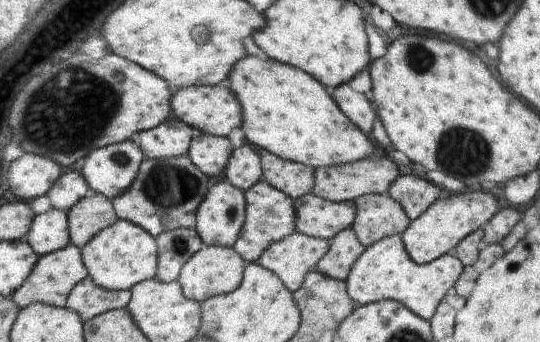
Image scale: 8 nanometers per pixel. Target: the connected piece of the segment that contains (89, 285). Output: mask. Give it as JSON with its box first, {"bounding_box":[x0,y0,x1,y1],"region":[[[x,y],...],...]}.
{"bounding_box":[66,276,131,322],"region":[[[90,276],[84,278],[84,280],[78,282],[76,286],[68,294],[66,301],[66,308],[74,310],[80,317],[82,322],[86,322],[99,314],[108,312],[108,310],[127,308],[127,304],[131,298],[131,290],[106,290],[102,286],[96,286]]]}

